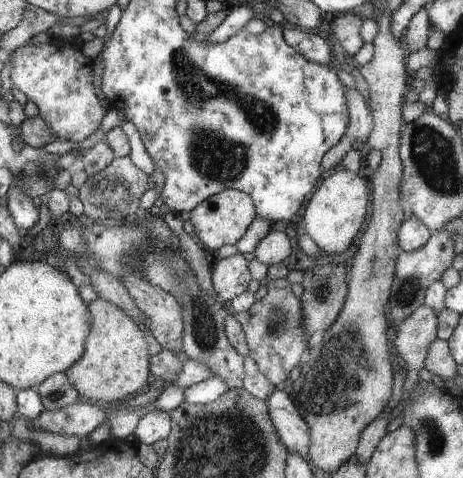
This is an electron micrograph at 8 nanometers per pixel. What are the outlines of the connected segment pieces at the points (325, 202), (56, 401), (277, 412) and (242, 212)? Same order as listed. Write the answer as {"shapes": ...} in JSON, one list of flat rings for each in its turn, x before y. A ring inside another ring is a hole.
{"shapes":[[[342,168,321,182,300,217,303,218,306,232,322,251,329,255,341,254,351,248,353,240,363,230,369,216,369,202,369,181]],[[66,372,47,378,37,390,41,394,46,410,58,410,76,404,81,396,77,388,69,381]],[[274,387,267,398,271,421,283,440,283,444,293,454,309,457,311,447,311,430,301,416,298,407,291,399,290,393]],[[228,189,209,198,190,213,197,242,208,250,220,250,226,245,237,245,258,217,254,199,246,192,237,189]]]}

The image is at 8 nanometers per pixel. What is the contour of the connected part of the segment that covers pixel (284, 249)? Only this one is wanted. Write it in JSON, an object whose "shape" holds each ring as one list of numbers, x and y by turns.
{"shape":[[277,226,261,240,254,255,262,264,273,266,291,256,291,252,293,252,291,238,285,234,282,226]]}

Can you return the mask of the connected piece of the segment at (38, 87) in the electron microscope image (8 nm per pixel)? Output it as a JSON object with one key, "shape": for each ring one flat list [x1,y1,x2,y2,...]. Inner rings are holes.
{"shape":[[24,43,10,52,9,70,13,86,23,92,39,109,40,116,51,126,58,140,83,142,103,127,107,109,95,94,95,78,91,58,83,54,77,43]]}

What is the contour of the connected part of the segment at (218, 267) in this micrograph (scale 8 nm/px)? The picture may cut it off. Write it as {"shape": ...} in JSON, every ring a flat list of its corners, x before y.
{"shape":[[243,253,219,259,219,262,213,264,212,278,219,301,229,305,231,300,249,290,252,280,249,261]]}

